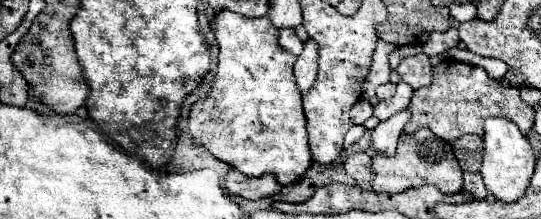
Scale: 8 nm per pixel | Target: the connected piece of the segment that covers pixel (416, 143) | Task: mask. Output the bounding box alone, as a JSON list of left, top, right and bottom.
[372,128,462,194]

